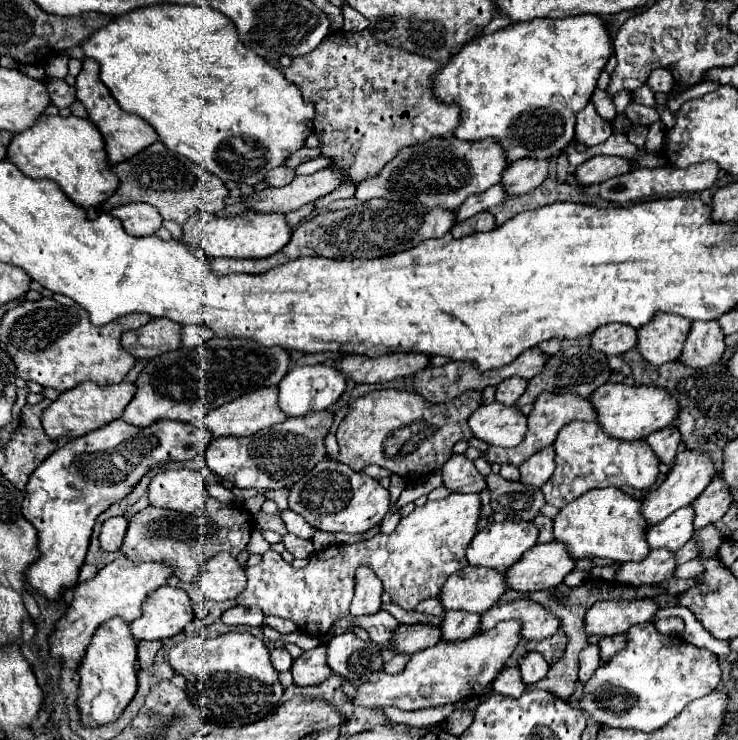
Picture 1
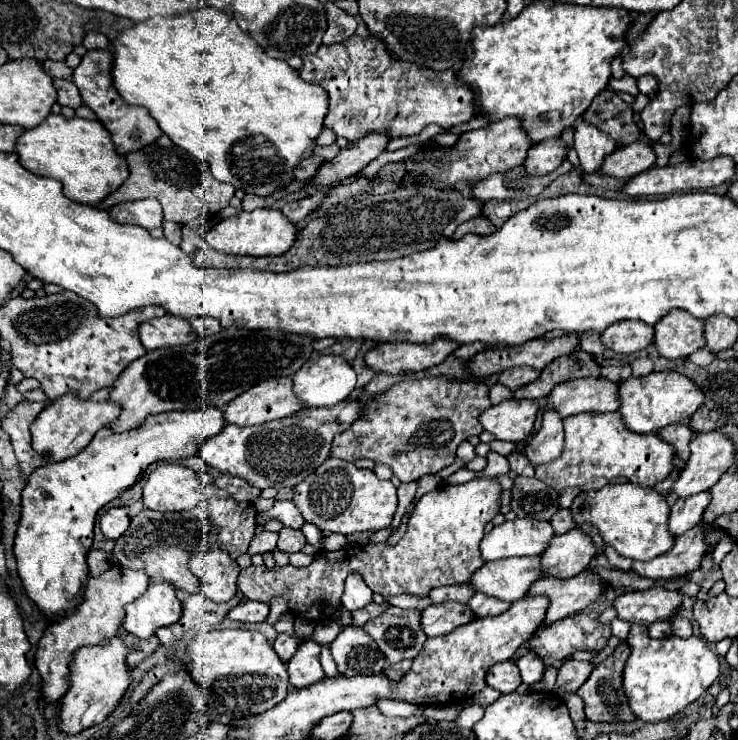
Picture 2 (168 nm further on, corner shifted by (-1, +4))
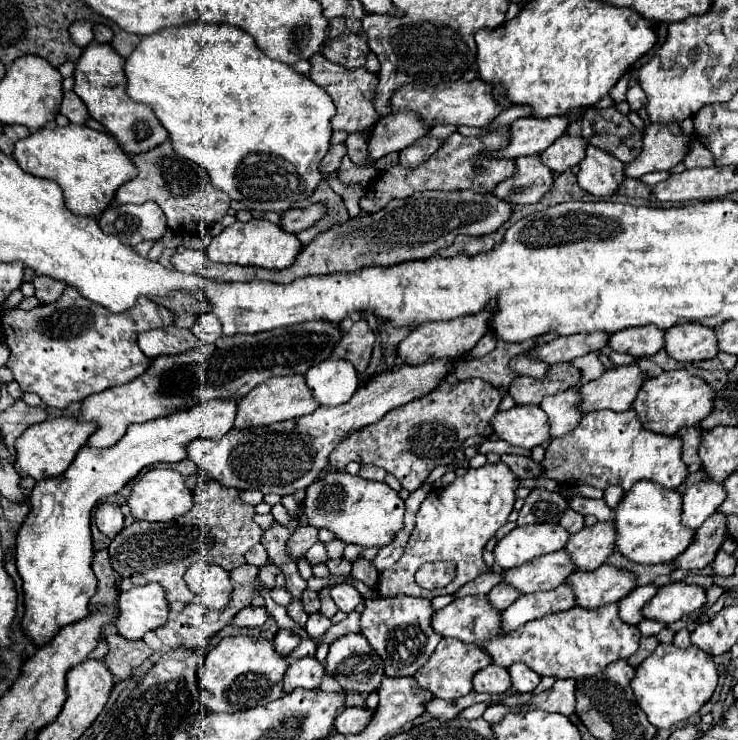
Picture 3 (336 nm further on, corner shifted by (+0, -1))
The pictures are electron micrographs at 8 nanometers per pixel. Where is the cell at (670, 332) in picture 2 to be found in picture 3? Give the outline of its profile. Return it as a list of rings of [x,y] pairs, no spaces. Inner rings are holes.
[[[683,323],[665,331],[665,351],[675,361],[697,363],[717,357],[719,347],[711,327],[703,327],[699,323]]]

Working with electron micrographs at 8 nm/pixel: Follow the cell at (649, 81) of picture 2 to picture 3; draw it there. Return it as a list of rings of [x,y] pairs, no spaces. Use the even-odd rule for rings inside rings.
[[[635,85],[635,87],[631,87],[631,89],[627,91],[627,99],[625,99],[625,101],[629,103],[629,109],[631,109],[631,111],[639,111],[639,109],[647,103],[647,97],[645,97],[643,89],[641,89],[639,85]]]

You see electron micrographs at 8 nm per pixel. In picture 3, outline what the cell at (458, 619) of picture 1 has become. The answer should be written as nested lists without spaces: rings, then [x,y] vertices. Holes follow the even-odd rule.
[[[499,583],[495,589],[491,589],[491,593],[487,595],[489,601],[497,607],[497,609],[507,609],[511,603],[515,603],[519,599],[519,591],[517,589],[511,589],[511,585],[503,585]]]

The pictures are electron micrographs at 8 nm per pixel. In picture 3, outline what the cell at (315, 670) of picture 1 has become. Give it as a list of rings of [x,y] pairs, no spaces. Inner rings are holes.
[[[305,657],[293,661],[283,677],[283,691],[291,693],[297,687],[303,689],[319,689],[321,679],[323,679],[323,665],[315,657]]]

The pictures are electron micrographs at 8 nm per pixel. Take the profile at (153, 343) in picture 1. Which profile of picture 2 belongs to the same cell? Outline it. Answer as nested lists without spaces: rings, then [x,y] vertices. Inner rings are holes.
[[[170,314],[140,324],[138,334],[146,350],[190,344],[196,338],[196,330],[190,326],[186,318],[178,318]]]

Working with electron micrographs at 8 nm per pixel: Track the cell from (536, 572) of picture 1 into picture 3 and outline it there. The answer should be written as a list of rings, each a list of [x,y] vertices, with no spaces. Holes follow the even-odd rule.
[[[597,521],[591,527],[583,527],[571,535],[565,551],[581,571],[593,571],[601,567],[615,551],[615,521]]]

